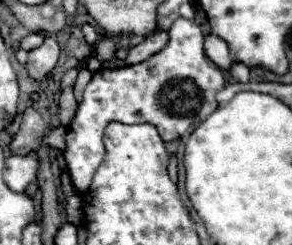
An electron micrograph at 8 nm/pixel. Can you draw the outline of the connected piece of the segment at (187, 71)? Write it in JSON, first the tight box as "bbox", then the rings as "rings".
{"bbox":[65,17,223,193],"rings":[[[177,17],[177,21],[173,21],[169,29],[169,43],[147,61],[121,69],[95,71],[65,135],[65,161],[69,165],[73,185],[81,193],[89,189],[91,179],[105,157],[101,137],[109,123],[151,123],[157,127],[163,141],[175,141],[183,137],[189,127],[205,121],[217,109],[215,93],[223,85],[223,73],[205,55],[199,25],[185,17]]]}

